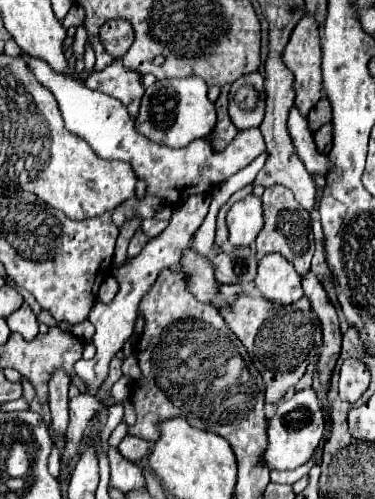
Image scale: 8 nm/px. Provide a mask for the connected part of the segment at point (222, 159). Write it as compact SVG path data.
M22 54L26 58L30 70L36 74L36 78L56 96L60 112L64 116L66 128L80 138L86 138L90 146L98 152L98 156L108 160L124 160L132 164L134 174L148 184L148 194L160 196L166 204L178 204L190 194L202 194L216 188L226 178L234 176L238 170L246 168L254 158L266 152L264 138L258 128L250 128L244 132L238 132L236 138L218 154L210 150L210 144L206 140L194 140L186 148L168 148L166 144L152 142L144 134L138 132L134 118L128 114L128 110L118 102L116 98L110 98L106 94L98 94L96 90L88 90L78 78L52 72L46 62L38 58L30 58L28 54Z

